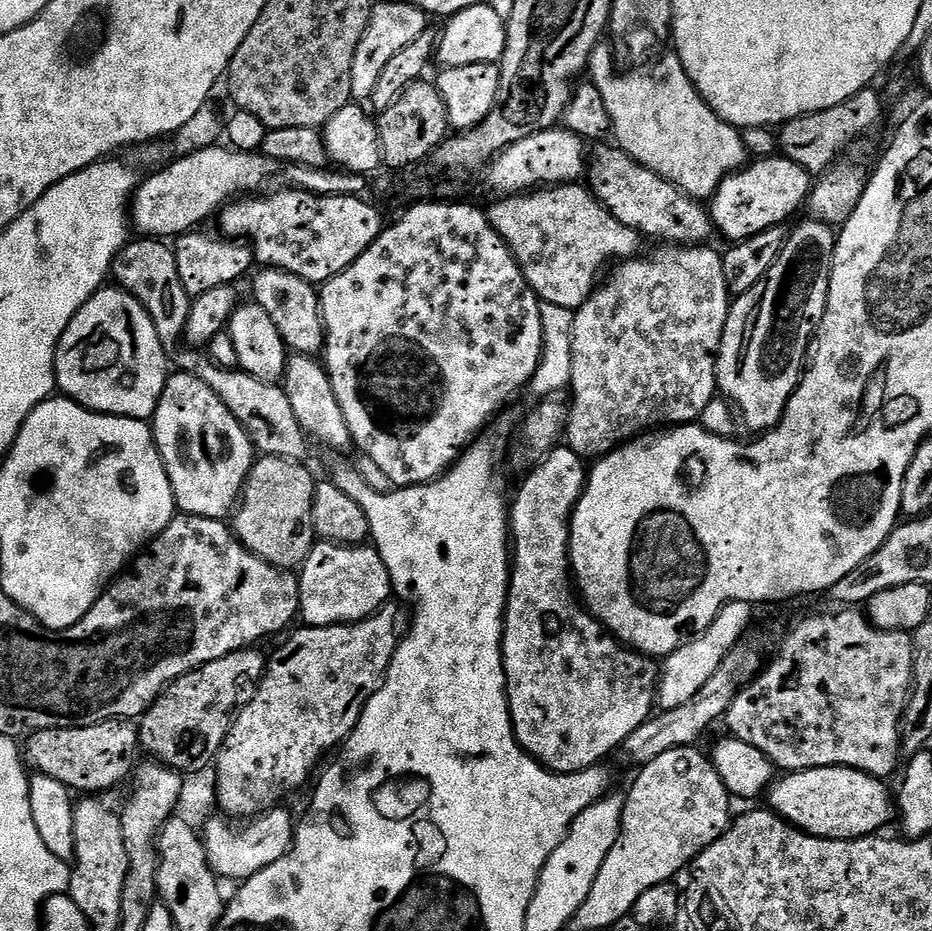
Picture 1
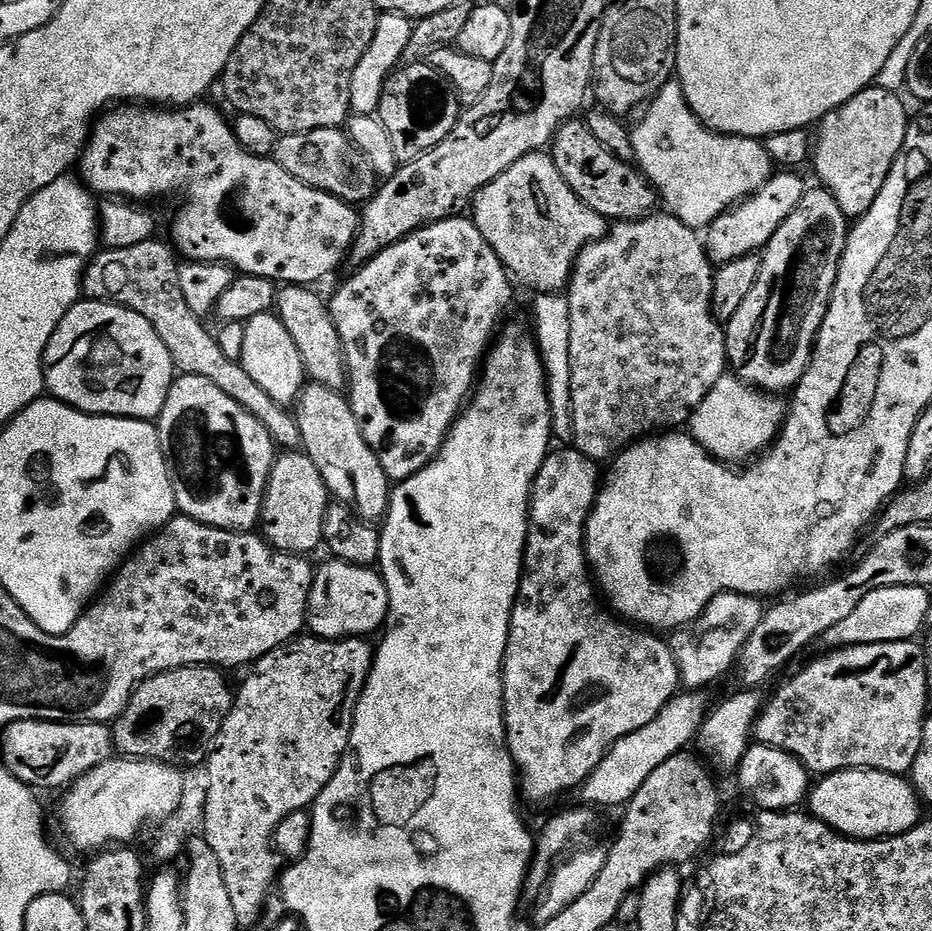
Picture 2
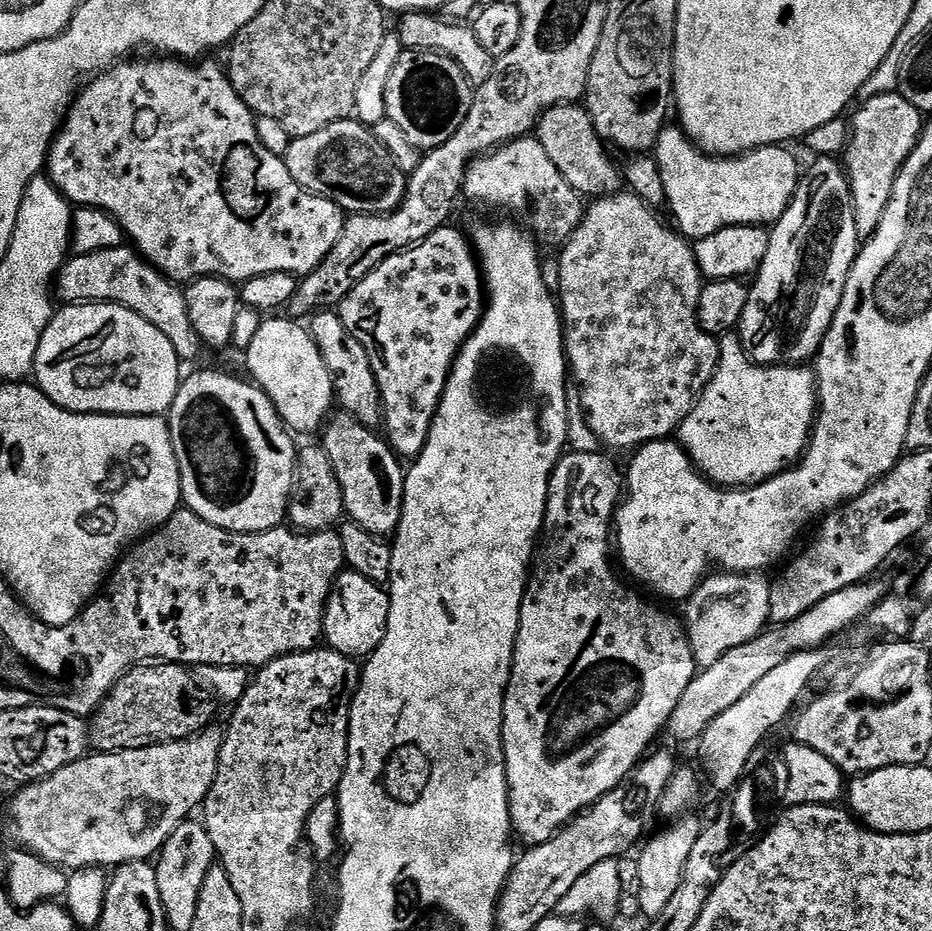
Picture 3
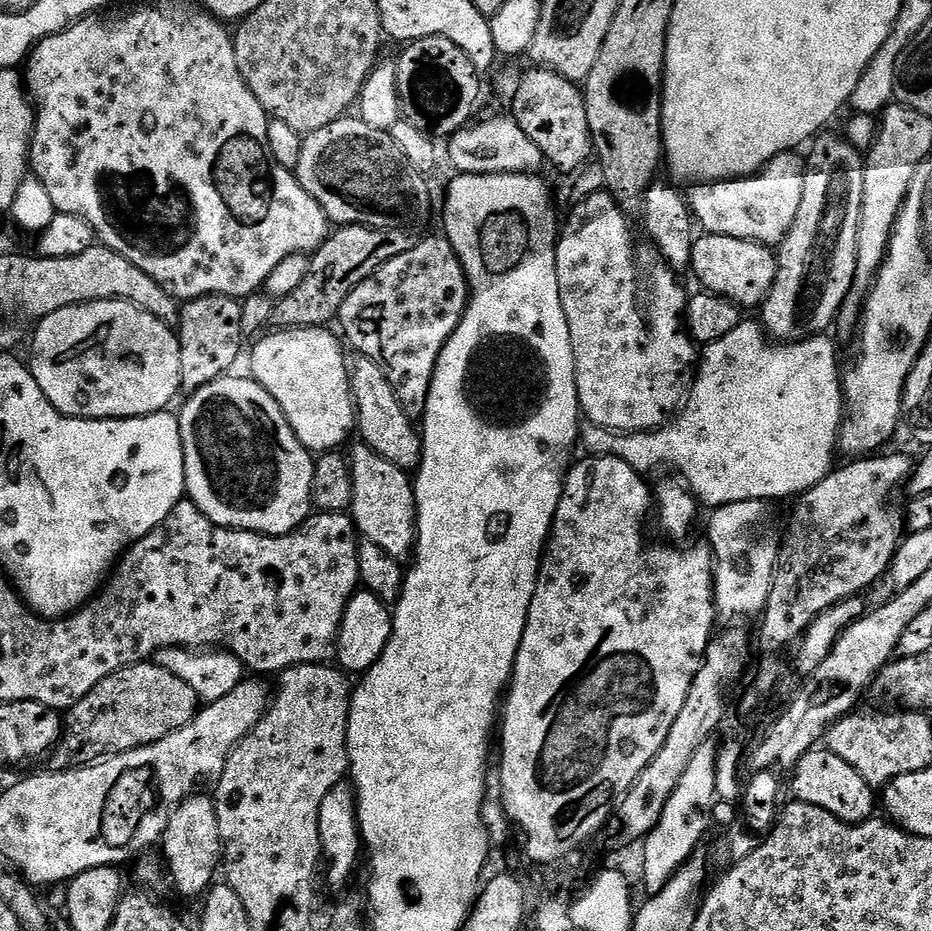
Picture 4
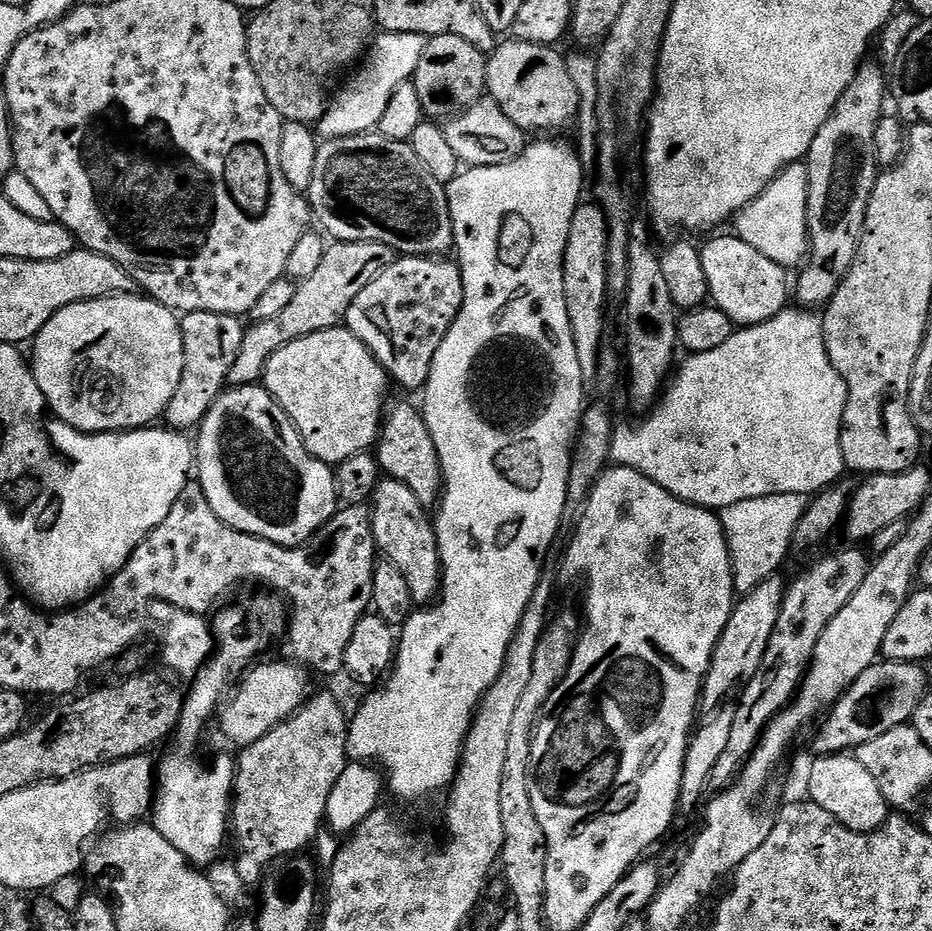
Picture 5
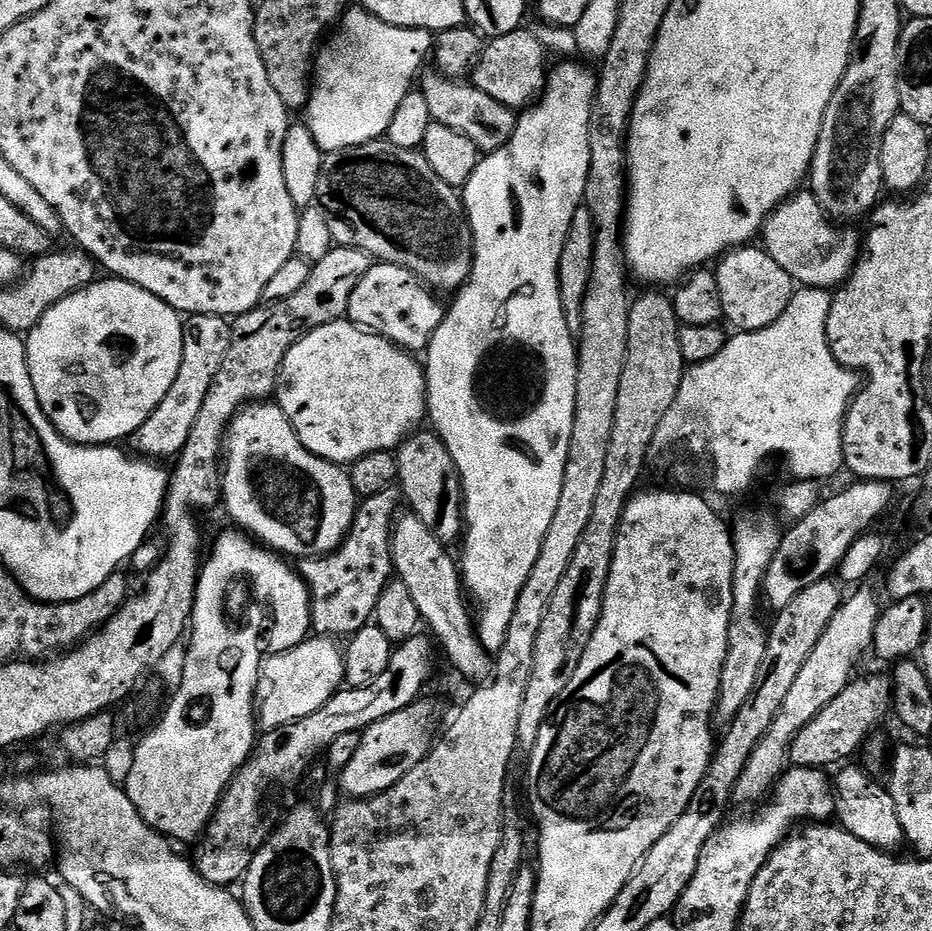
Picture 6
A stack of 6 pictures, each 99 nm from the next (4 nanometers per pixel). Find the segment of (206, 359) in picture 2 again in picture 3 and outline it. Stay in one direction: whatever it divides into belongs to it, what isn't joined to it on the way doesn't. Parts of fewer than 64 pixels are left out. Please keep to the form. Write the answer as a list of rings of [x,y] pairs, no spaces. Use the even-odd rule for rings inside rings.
[[[131,246],[98,250],[94,254],[73,255],[65,260],[54,281],[54,296],[64,306],[120,304],[134,314],[146,318],[150,326],[158,326],[158,330],[162,330],[162,334],[170,338],[170,346],[174,346],[181,362],[196,360],[200,352],[202,353],[202,345],[198,334],[194,334],[190,314],[186,314],[183,291]]]

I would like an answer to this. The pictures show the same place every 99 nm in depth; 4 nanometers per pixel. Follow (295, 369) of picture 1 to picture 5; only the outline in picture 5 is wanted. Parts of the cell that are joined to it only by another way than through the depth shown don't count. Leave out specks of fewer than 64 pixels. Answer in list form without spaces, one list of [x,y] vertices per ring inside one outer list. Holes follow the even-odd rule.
[[[391,478],[381,479],[370,501],[372,529],[376,547],[383,559],[394,562],[398,570],[410,585],[412,603],[416,606],[428,606],[437,599],[442,573],[440,555],[436,541],[436,525],[429,509],[418,502],[414,490],[402,482]]]

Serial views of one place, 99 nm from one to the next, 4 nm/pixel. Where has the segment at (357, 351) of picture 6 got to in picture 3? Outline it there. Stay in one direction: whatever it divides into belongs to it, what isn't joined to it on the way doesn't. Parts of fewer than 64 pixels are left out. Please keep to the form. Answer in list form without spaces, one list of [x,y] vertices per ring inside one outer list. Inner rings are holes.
[[[268,318],[261,323],[254,342],[246,350],[248,356],[248,372],[257,388],[262,389],[270,398],[270,402],[278,410],[280,419],[293,433],[299,432],[316,432],[319,433],[325,427],[330,413],[334,408],[336,391],[332,388],[332,379],[330,372],[326,370],[326,362],[322,362],[322,354],[312,338],[311,331],[304,328],[303,323],[297,322],[292,318]]]

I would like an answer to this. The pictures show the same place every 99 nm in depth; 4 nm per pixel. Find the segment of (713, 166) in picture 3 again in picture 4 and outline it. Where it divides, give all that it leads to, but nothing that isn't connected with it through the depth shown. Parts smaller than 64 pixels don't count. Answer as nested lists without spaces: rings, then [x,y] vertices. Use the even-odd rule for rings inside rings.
[[[799,151],[783,152],[773,158],[766,167],[760,169],[755,176],[746,176],[743,180],[723,180],[716,185],[703,185],[693,189],[687,197],[693,217],[705,233],[714,236],[729,236],[739,240],[753,240],[756,244],[778,246],[786,238],[788,231],[794,226],[794,218],[798,218],[798,206],[802,206],[802,186],[804,185],[804,169],[806,160]]]

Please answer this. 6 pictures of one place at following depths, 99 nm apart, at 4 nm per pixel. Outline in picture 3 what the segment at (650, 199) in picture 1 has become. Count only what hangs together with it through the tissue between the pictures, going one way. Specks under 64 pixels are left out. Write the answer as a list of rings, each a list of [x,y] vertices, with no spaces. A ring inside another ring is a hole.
[[[579,103],[559,104],[556,108],[549,108],[540,118],[534,129],[535,139],[540,141],[542,150],[550,154],[550,162],[558,166],[558,174],[570,182],[575,192],[584,198],[599,198],[601,196],[615,196],[622,188],[622,172],[607,156],[606,145],[600,135],[594,130],[594,122],[590,118],[587,108]]]

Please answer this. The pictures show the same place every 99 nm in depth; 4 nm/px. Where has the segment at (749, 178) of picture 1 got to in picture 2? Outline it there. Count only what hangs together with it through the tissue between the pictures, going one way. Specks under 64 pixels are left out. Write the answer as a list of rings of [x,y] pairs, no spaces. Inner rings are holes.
[[[792,170],[777,171],[752,196],[741,200],[735,207],[723,212],[713,224],[708,225],[702,239],[713,265],[734,262],[734,258],[750,256],[767,248],[778,226],[782,226],[782,222],[790,218],[790,214],[804,197],[806,183],[795,174],[797,173]]]

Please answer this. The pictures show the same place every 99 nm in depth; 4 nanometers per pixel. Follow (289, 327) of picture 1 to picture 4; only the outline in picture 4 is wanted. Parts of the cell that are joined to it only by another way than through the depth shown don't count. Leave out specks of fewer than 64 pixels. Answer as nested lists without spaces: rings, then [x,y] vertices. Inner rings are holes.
[[[357,355],[355,359],[350,364],[350,375],[359,439],[367,444],[370,450],[386,458],[386,462],[394,462],[394,466],[405,470],[419,469],[420,458],[424,455],[424,441],[417,425],[416,428],[412,425],[415,424],[413,417],[408,416],[402,402],[398,402],[386,374],[382,374],[382,366],[362,355]]]

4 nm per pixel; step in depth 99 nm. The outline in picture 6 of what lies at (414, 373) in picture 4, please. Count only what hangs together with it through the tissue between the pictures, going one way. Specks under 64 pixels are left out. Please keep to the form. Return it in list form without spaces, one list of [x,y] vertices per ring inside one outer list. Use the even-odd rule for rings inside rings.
[[[376,262],[362,278],[362,282],[354,286],[354,294],[350,294],[347,319],[369,332],[384,336],[405,352],[424,354],[427,353],[438,326],[442,326],[444,321],[446,308],[445,305],[440,305],[439,299],[441,297],[410,270]]]

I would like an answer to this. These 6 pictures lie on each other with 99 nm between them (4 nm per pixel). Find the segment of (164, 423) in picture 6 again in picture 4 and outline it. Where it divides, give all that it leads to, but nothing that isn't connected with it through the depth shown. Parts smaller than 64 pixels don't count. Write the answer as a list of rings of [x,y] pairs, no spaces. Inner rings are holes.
[[[203,296],[181,307],[178,321],[180,341],[180,378],[185,393],[191,394],[218,378],[229,375],[240,356],[240,343],[246,340],[242,330],[242,303],[234,296]]]

